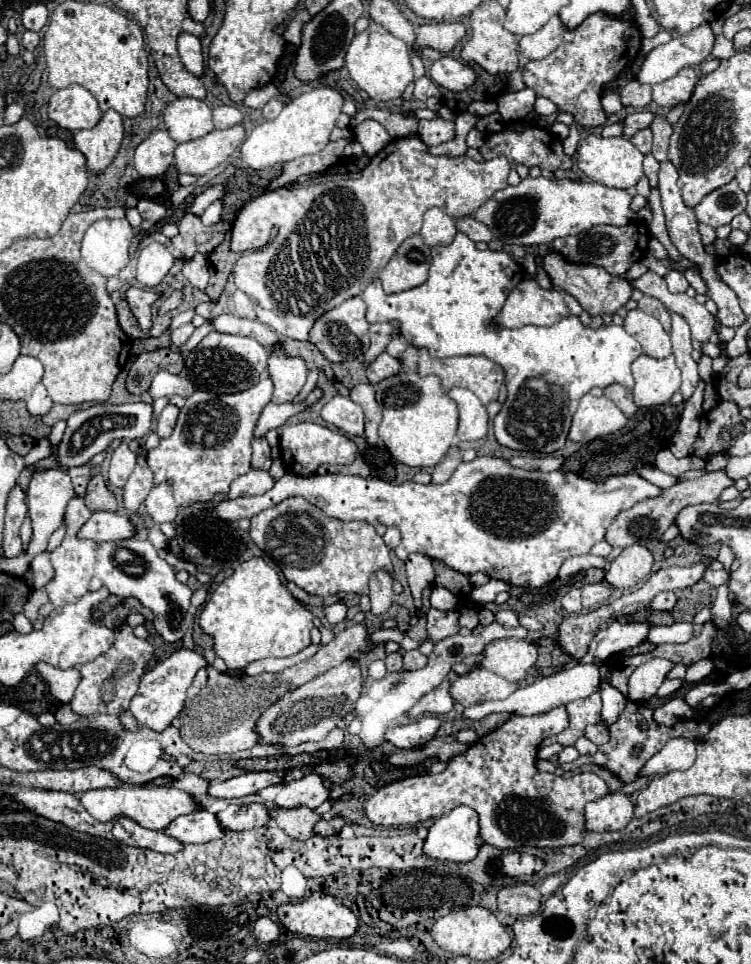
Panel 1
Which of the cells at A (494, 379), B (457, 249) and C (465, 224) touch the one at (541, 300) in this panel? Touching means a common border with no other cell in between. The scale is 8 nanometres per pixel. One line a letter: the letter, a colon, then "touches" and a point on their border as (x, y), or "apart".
A: apart
B: touches (530, 324)
C: apart

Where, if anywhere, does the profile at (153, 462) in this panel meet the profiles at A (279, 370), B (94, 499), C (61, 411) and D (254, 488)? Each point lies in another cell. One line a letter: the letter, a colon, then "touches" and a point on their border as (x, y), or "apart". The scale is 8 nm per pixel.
A: touches (272, 386)
B: apart
C: apart
D: touches (236, 478)

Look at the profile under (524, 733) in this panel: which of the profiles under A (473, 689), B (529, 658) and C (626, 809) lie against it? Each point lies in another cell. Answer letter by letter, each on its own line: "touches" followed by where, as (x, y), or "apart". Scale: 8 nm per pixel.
A: apart
B: apart
C: touches (586, 804)

